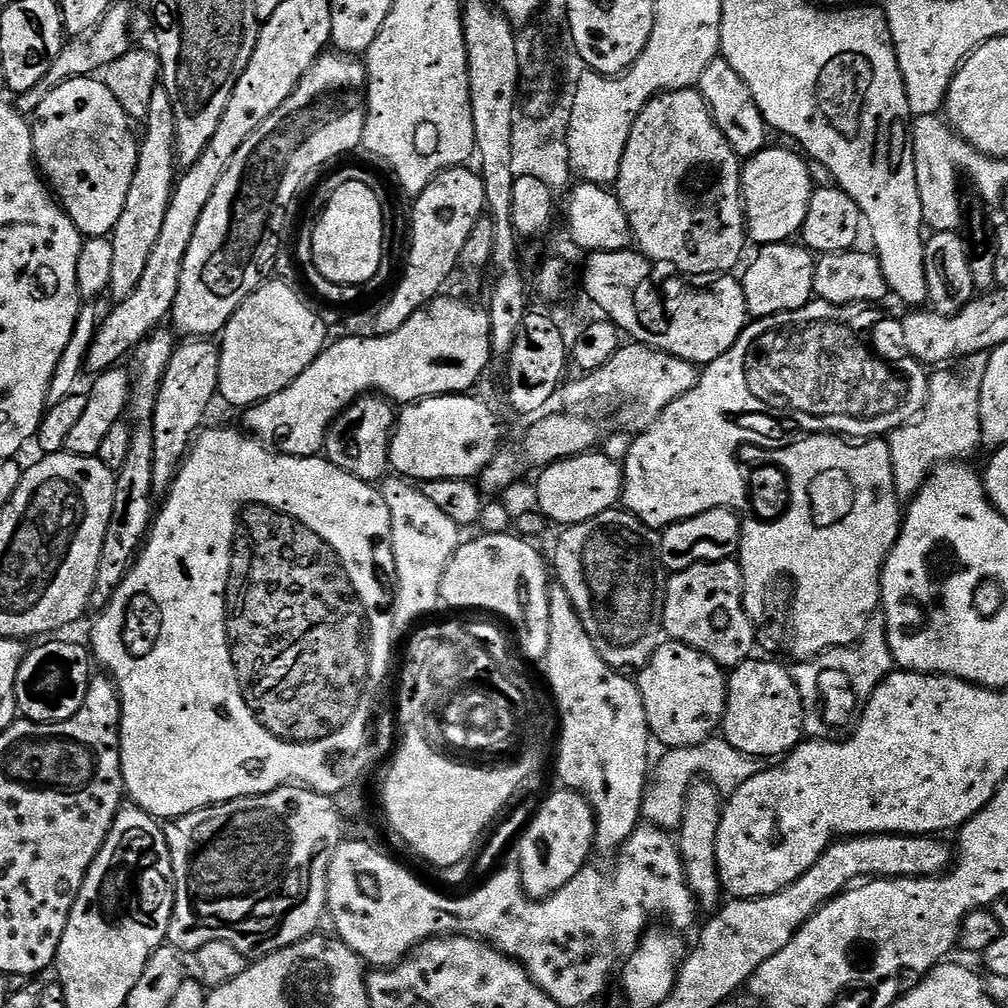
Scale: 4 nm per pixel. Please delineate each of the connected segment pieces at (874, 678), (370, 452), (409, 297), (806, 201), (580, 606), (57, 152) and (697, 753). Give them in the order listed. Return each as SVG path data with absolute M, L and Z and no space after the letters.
M873 618L868 621L864 638L859 641L858 646L829 648L828 651L820 653L819 656L797 663L795 666L797 668L793 667L791 673L802 694L805 733L817 740L847 740L858 726L864 708L870 702L870 694L874 694L876 687L894 671L894 661L888 645L888 631L883 619Z
M361 396L350 407L345 408L328 428L322 449L327 463L354 474L354 478L359 480L383 481L390 472L388 447L392 441L392 430L396 426L397 415L397 409L383 396Z
M461 166L458 168L447 168L440 172L422 190L419 196L415 197L412 208L412 249L408 252L408 265L404 268L404 277L396 284L396 289L392 292L392 297L384 304L384 309L375 313L375 335L385 336L394 334L394 330L400 329L405 322L410 322L410 318L420 308L425 308L431 300L437 299L441 295L444 283L452 276L452 271L457 271L462 246L466 246L466 238L470 238L470 230L485 215L486 205L484 203L484 183L479 171L471 167Z
M766 146L743 161L740 195L744 198L746 236L756 246L791 241L795 237L792 235L795 232L797 235L804 227L814 187L808 170L809 161L799 151L796 152Z
M627 510L603 512L581 524L567 525L561 532L564 533L561 534L560 541L556 544L556 568L554 564L554 576L558 583L566 590L570 602L574 602L574 610L578 610L578 618L582 618L582 626L586 630L586 634L590 634L590 642L594 642L598 654L611 666L611 668L617 670L629 670L628 668L639 670L643 668L654 654L654 650L662 642L662 625L664 623L666 569L660 562L657 533L653 531L653 529L646 527L639 518L632 515L632 513Z
M99 78L67 80L42 98L42 106L31 117L32 148L43 179L50 185L55 199L68 213L81 237L108 236L122 218L122 206L126 206L126 194L130 194L130 182L134 182L136 169L137 137L132 137L128 115L118 106L114 94L106 90Z
M713 738L698 746L670 748L663 754L665 756L657 764L655 761L650 783L644 793L642 816L649 825L665 830L679 829L688 792L701 778L706 778L707 783L713 784L720 791L721 797L727 798L746 786L750 778L757 776L766 767L763 759L742 754L742 750L734 750L734 746L722 738Z

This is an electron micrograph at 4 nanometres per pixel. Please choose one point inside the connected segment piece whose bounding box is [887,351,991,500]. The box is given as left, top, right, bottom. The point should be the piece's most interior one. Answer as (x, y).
(948, 429)

